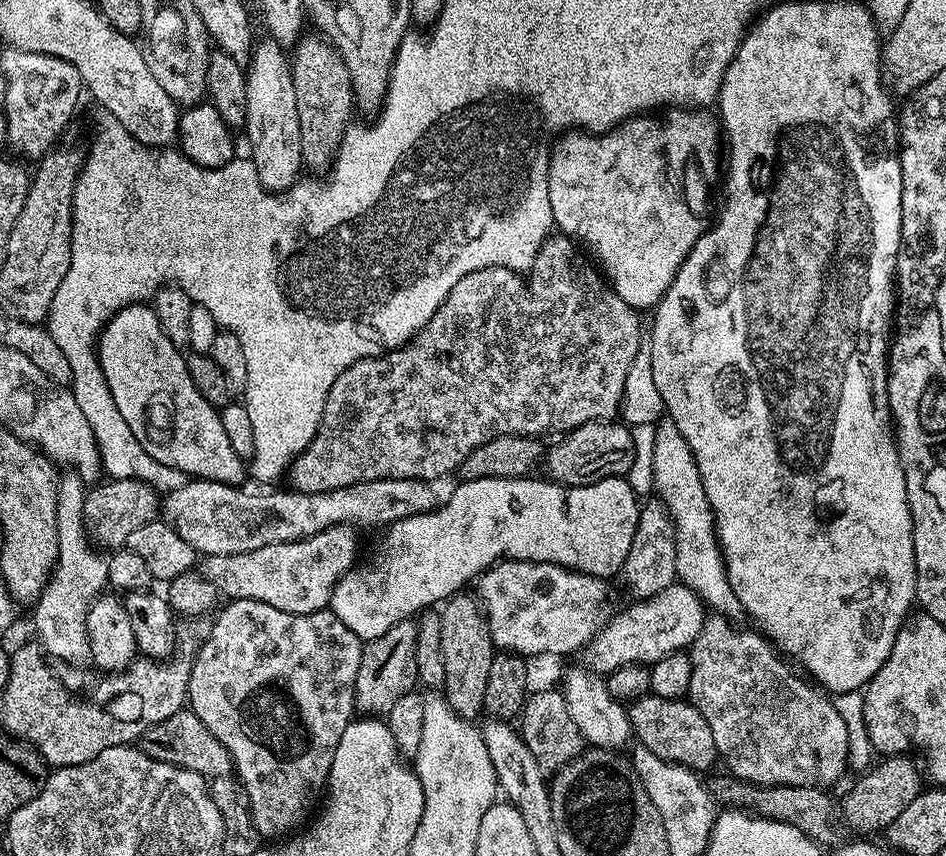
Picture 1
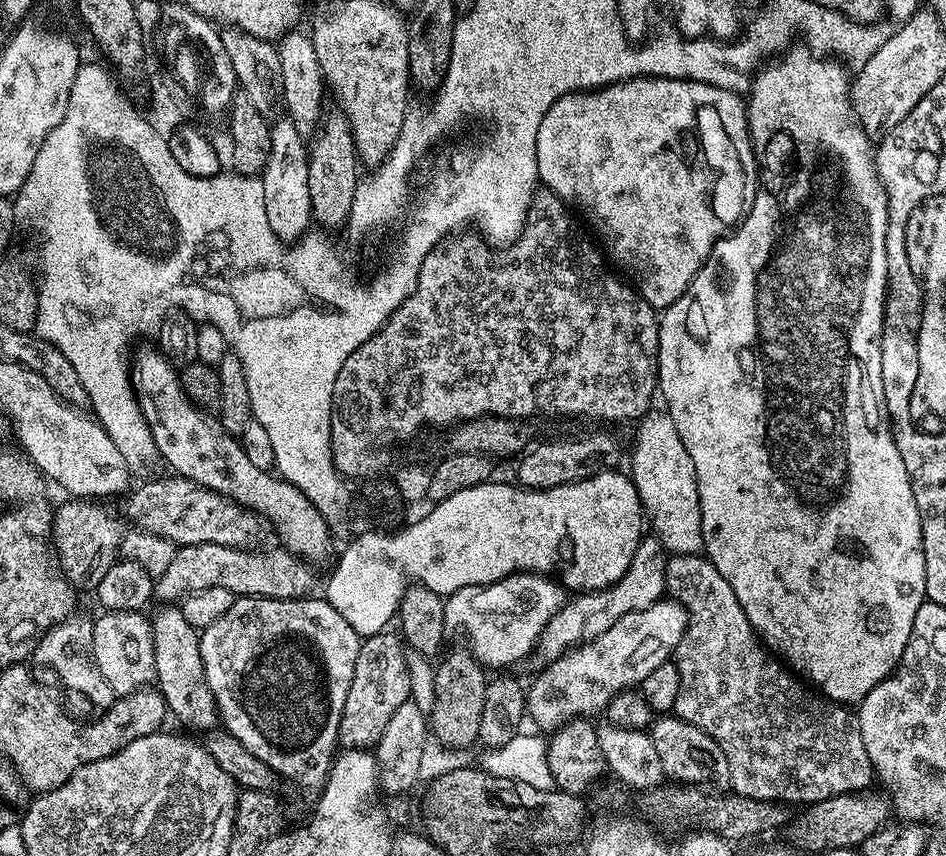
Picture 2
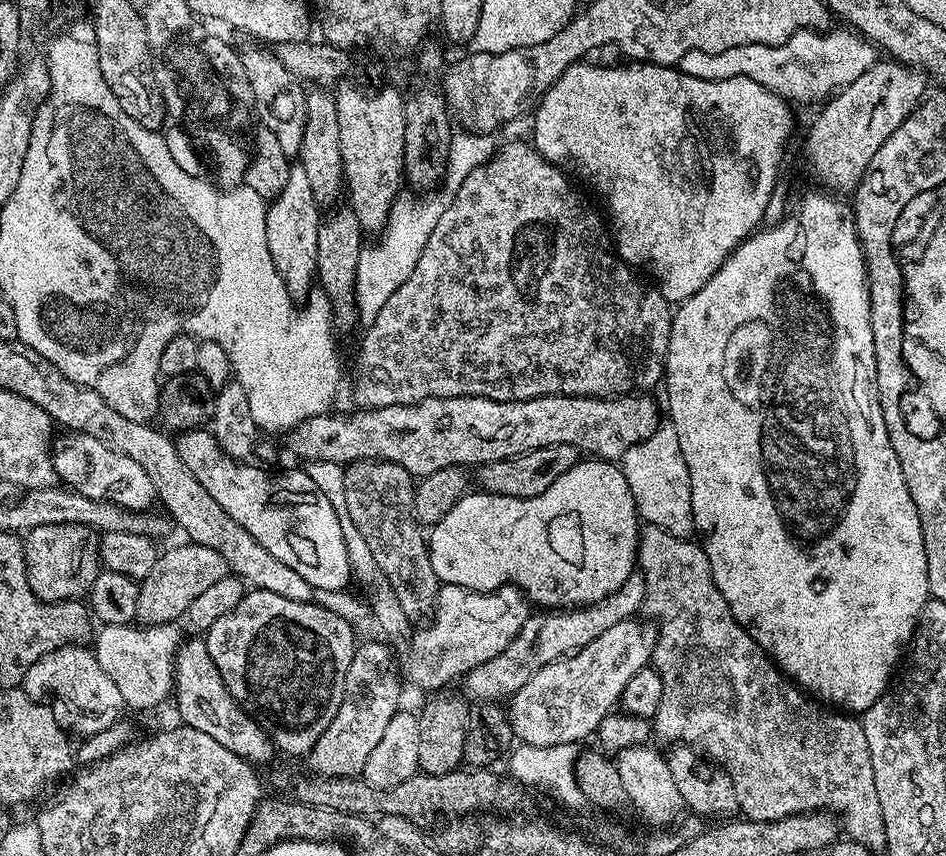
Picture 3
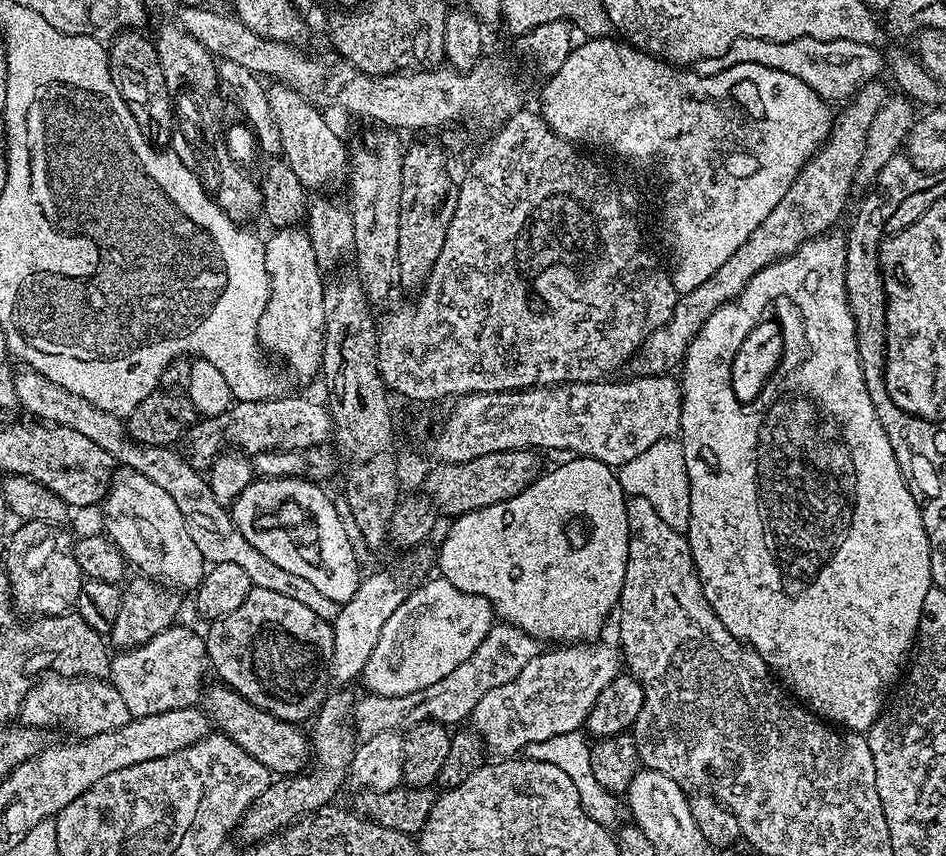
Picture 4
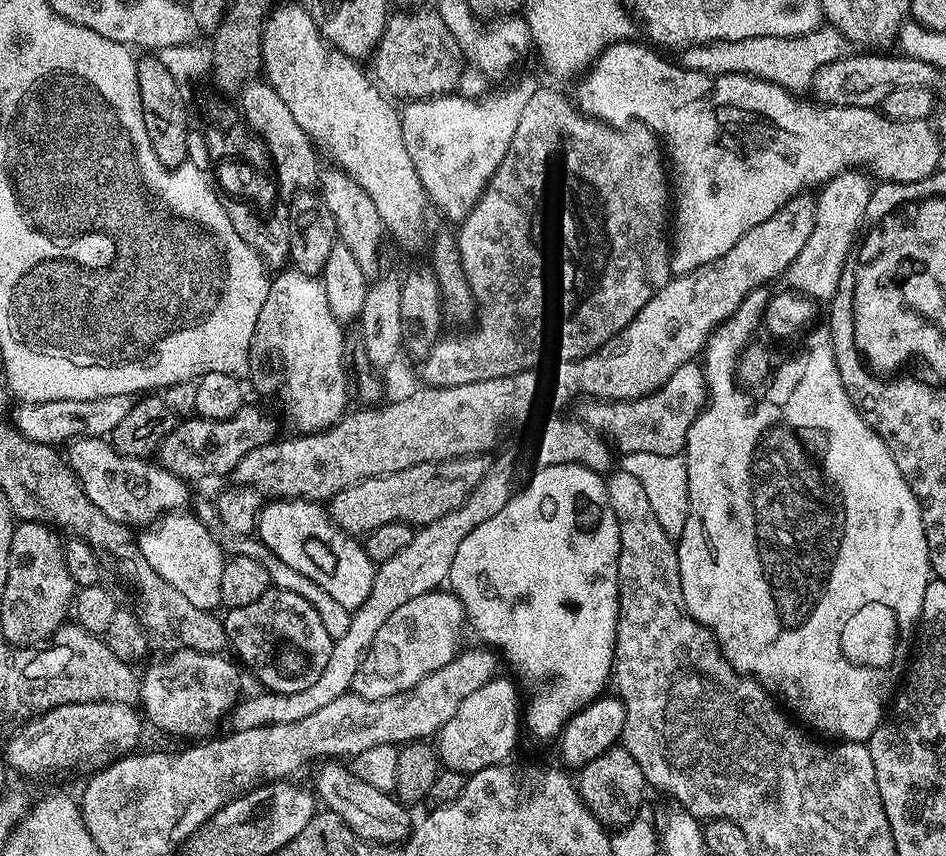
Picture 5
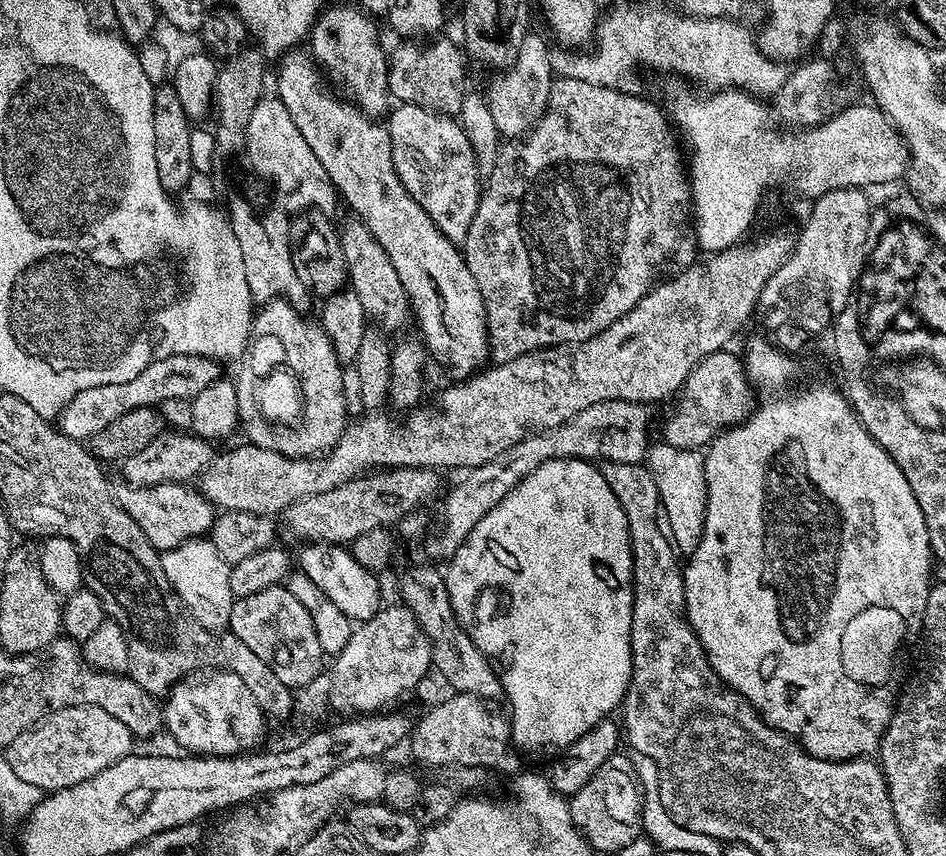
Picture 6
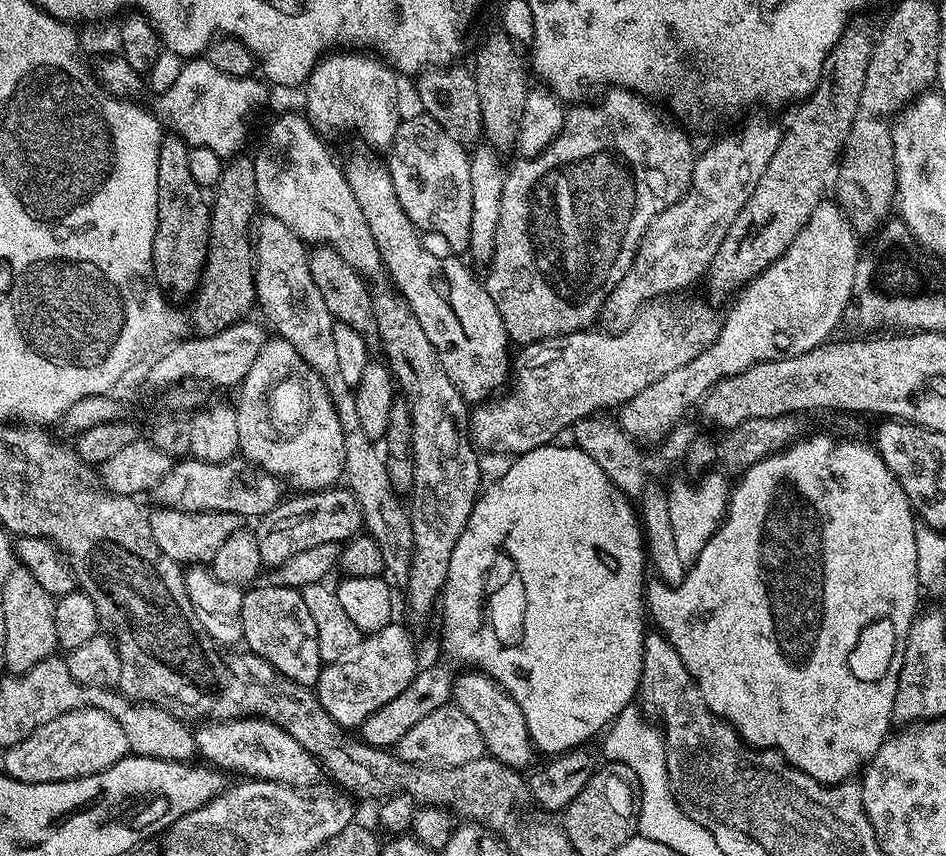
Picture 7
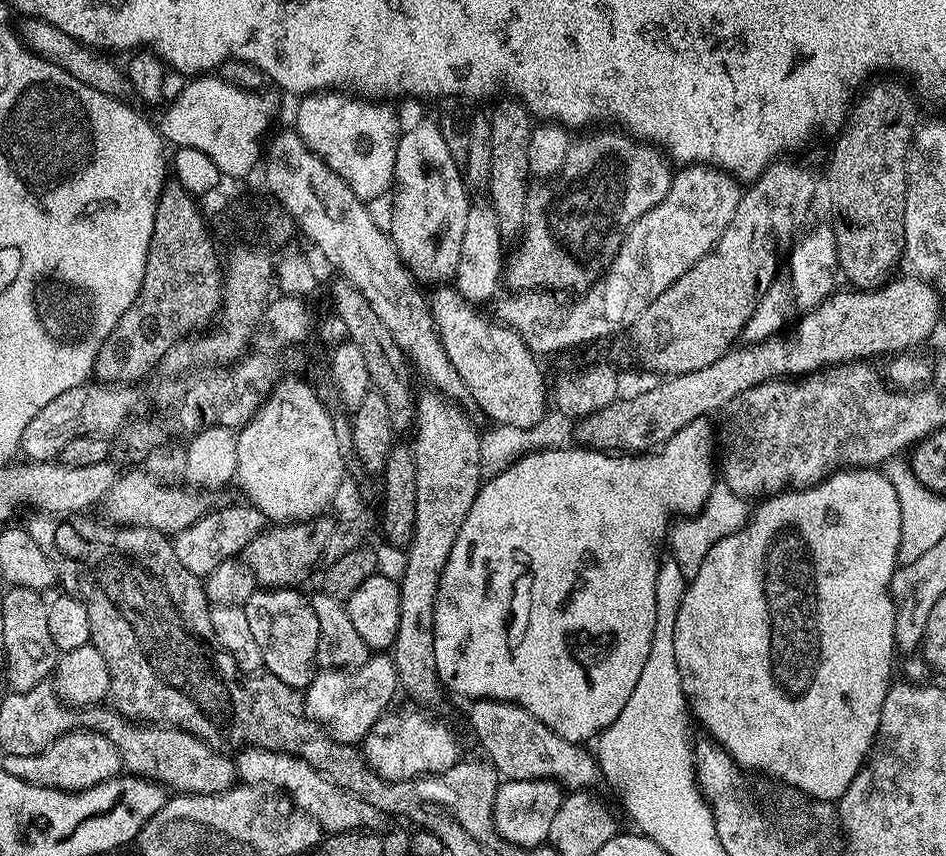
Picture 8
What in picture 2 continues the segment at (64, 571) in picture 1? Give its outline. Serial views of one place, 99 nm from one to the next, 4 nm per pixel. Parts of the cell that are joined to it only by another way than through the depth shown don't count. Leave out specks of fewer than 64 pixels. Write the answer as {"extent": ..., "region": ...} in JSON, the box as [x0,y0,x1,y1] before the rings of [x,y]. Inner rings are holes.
{"extent":[30,614,114,710],"region":[[[73,614],[67,616],[62,622],[53,624],[35,641],[30,652],[30,660],[33,665],[34,663],[45,664],[46,667],[52,668],[53,674],[66,687],[80,688],[81,694],[90,703],[97,704],[97,709],[107,710],[112,707],[114,699],[112,687],[110,682],[106,682],[106,678],[102,678],[102,670],[98,670],[92,657],[92,620],[89,617]]]}

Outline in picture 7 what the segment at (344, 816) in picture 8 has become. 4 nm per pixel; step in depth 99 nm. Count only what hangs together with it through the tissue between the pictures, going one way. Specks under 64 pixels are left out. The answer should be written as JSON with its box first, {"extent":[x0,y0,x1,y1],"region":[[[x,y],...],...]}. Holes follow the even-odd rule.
{"extent":[194,718,322,788],"region":[[[241,718],[204,722],[195,729],[194,735],[197,753],[209,765],[225,773],[241,772],[244,778],[273,780],[279,784],[289,784],[292,788],[313,787],[319,781],[316,779],[322,776],[320,761],[302,747],[298,738],[290,738],[286,730],[274,726],[274,722],[269,720]]]}

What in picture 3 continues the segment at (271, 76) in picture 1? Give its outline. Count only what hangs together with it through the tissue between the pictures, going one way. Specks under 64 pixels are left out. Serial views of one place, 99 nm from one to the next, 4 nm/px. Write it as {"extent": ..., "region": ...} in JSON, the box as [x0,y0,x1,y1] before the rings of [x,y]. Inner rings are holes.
{"extent":[264,162,322,298],"region":[[[296,162],[289,167],[286,186],[282,186],[282,192],[267,205],[264,213],[266,222],[266,242],[270,250],[270,258],[274,266],[280,271],[280,277],[293,298],[307,297],[313,291],[314,277],[316,276],[316,259],[318,258],[318,229],[322,221],[321,209],[316,203],[314,194],[310,190],[310,178],[306,178],[306,170]]]}

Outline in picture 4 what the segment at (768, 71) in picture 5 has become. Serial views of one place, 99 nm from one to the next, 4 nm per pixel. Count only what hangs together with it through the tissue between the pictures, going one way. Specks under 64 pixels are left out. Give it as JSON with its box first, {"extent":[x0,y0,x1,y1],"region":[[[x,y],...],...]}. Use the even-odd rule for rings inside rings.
{"extent":[702,40,886,102],"region":[[[735,40],[718,58],[703,61],[702,68],[711,74],[742,62],[758,62],[794,74],[794,78],[802,78],[802,82],[806,82],[806,86],[810,86],[810,90],[817,92],[823,100],[844,102],[855,96],[857,88],[865,82],[875,81],[879,77],[876,75],[885,71],[886,60],[880,50],[871,44],[849,40],[791,40],[780,45],[769,40]]]}

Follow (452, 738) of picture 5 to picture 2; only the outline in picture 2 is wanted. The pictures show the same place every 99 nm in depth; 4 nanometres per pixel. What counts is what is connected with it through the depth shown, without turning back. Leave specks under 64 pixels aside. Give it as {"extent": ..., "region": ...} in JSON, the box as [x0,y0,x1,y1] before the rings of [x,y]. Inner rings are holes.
{"extent":[527,598,688,734],"region":[[[661,598],[646,610],[638,610],[634,614],[626,614],[626,618],[618,618],[606,634],[598,634],[590,644],[582,644],[579,648],[569,650],[562,658],[552,664],[541,667],[536,681],[527,689],[527,715],[537,724],[539,731],[551,734],[562,727],[568,720],[576,717],[592,718],[595,712],[603,713],[607,709],[610,698],[623,692],[625,688],[636,688],[646,678],[646,674],[658,670],[658,666],[669,663],[675,653],[678,642],[682,642],[684,631],[688,625],[686,610],[671,598]]]}

